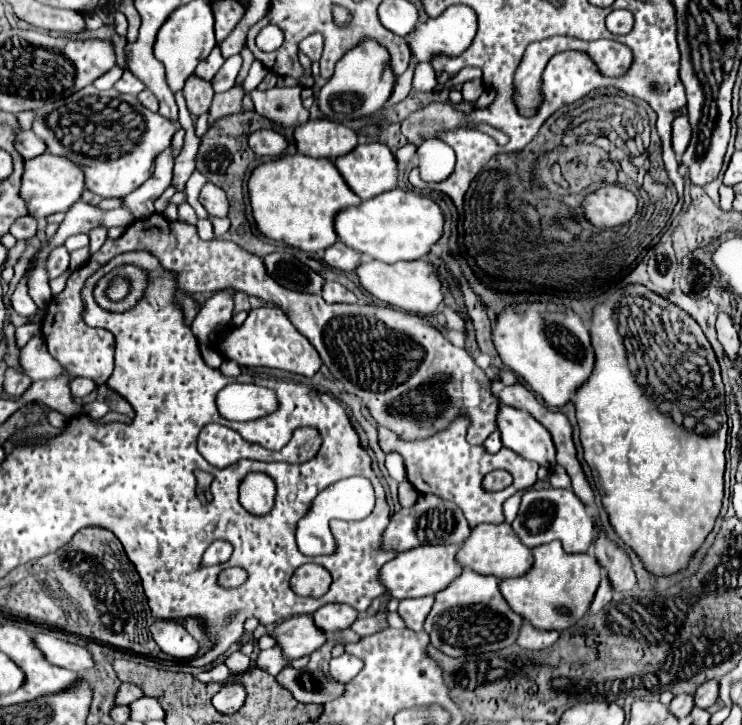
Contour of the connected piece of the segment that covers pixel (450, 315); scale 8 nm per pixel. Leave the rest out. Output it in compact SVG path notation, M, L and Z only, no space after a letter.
M442 303L438 309L440 309L442 314L445 316L446 325L448 328L466 334L465 323L463 319L453 309L446 306L444 303Z

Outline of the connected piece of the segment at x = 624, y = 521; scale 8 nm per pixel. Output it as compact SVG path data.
M622 294L610 296L592 314L592 346L596 352L596 366L588 382L576 392L576 418L580 426L580 442L584 448L584 458L592 470L592 476L598 478L604 496L602 504L608 514L608 520L624 542L630 546L636 556L642 560L644 568L654 576L670 576L688 568L692 556L704 544L706 536L714 530L714 524L720 516L722 498L724 498L724 473L726 467L726 428L724 420L720 428L710 436L700 436L688 432L664 416L656 404L644 394L640 384L636 384L624 348L620 332L616 328L614 308Z

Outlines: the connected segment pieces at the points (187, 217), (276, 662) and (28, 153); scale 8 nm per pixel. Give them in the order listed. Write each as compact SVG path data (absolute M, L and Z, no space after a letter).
M188 202L178 204L178 220L184 220L186 224L196 224L198 222L198 218L196 218L196 214L194 214L194 210Z
M274 646L274 648L270 648L270 650L262 650L262 652L258 654L258 658L256 658L256 664L258 664L258 668L262 668L264 672L276 676L276 674L278 674L284 666L288 666L290 662L284 660L282 654L280 654L280 648Z
M24 130L16 134L16 150L22 154L22 158L34 158L46 152L46 144L32 130Z

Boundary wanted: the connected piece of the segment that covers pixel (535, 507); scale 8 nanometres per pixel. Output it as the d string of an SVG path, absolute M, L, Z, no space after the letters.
M548 488L548 490L540 490L540 492L534 492L534 490L526 492L522 496L520 510L518 510L516 520L512 522L512 528L518 534L518 538L522 540L522 544L526 544L528 548L536 548L540 544L560 540L566 552L576 554L576 552L588 552L588 548L592 546L592 540L594 540L594 522L586 514L584 504L572 490Z

